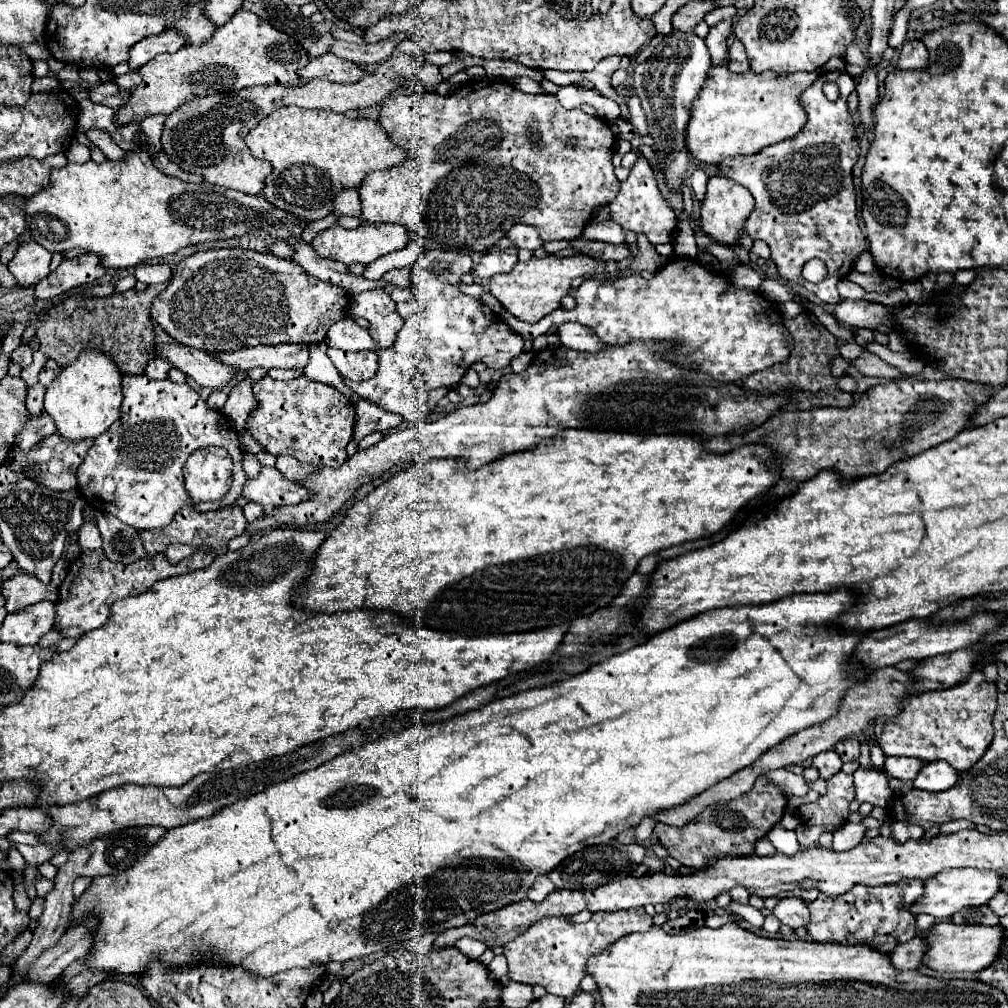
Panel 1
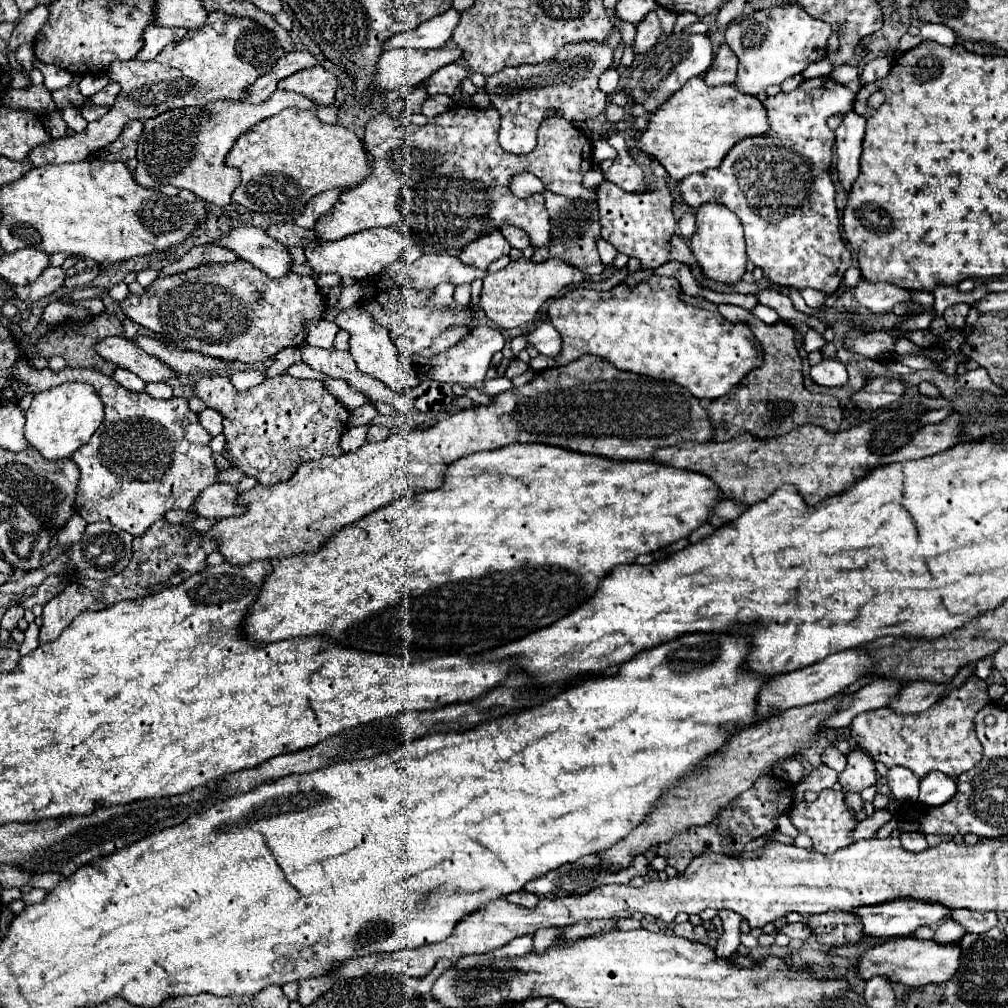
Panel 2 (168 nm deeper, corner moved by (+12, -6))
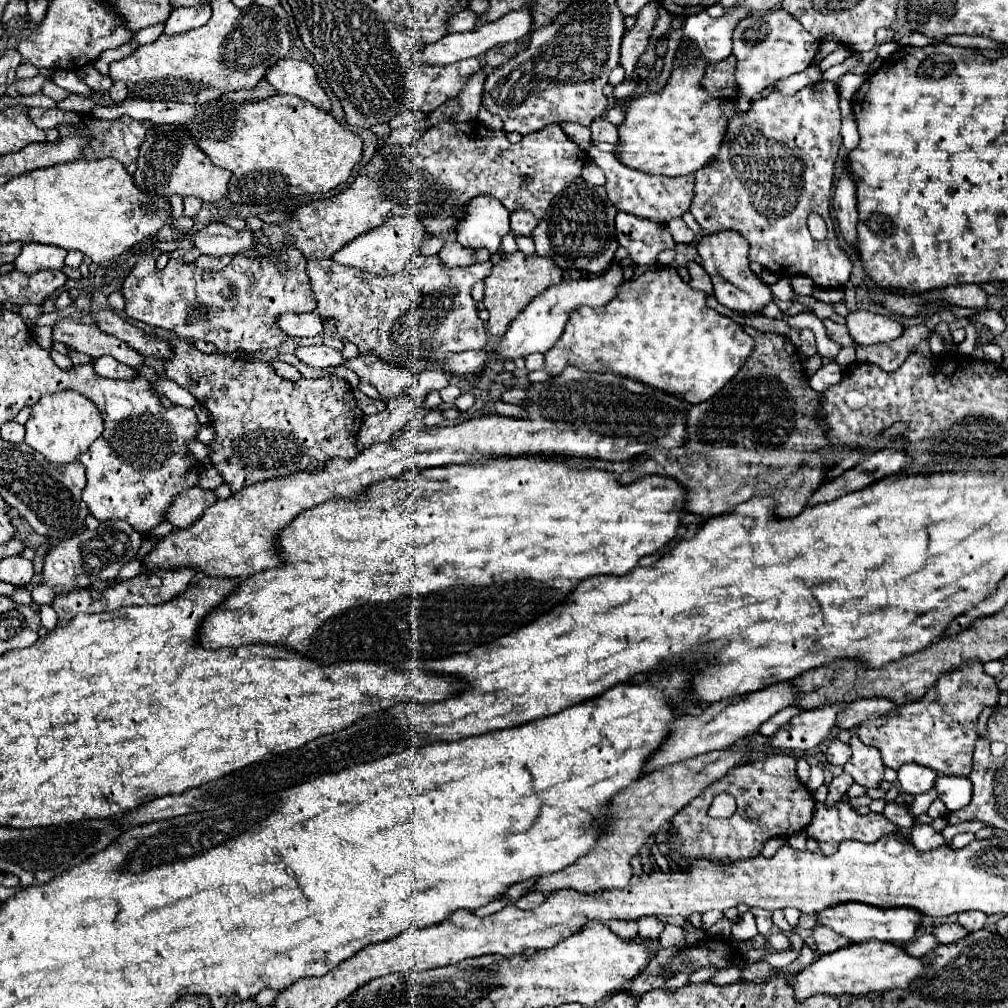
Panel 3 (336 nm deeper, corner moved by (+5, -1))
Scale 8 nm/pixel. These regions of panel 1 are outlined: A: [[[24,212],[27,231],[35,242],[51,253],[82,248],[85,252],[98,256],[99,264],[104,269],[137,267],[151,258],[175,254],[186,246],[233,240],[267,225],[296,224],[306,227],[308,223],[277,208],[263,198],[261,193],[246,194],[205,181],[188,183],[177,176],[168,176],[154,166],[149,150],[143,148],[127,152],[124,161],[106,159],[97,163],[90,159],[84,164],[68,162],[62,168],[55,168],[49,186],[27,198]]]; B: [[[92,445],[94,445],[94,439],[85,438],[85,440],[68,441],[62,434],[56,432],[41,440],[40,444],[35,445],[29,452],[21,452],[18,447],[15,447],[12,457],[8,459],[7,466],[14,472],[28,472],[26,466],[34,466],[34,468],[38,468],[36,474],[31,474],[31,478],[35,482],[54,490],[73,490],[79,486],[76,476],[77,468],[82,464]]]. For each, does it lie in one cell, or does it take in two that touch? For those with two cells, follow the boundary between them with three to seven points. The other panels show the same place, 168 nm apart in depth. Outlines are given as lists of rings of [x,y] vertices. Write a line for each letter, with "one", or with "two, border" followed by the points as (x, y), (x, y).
A: one
B: one

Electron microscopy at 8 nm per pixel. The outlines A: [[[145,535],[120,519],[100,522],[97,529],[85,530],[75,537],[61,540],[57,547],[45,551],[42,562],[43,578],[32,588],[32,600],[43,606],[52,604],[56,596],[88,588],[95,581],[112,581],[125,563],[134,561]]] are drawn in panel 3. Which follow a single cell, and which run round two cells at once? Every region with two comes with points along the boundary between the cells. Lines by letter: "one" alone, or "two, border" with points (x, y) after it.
A: one

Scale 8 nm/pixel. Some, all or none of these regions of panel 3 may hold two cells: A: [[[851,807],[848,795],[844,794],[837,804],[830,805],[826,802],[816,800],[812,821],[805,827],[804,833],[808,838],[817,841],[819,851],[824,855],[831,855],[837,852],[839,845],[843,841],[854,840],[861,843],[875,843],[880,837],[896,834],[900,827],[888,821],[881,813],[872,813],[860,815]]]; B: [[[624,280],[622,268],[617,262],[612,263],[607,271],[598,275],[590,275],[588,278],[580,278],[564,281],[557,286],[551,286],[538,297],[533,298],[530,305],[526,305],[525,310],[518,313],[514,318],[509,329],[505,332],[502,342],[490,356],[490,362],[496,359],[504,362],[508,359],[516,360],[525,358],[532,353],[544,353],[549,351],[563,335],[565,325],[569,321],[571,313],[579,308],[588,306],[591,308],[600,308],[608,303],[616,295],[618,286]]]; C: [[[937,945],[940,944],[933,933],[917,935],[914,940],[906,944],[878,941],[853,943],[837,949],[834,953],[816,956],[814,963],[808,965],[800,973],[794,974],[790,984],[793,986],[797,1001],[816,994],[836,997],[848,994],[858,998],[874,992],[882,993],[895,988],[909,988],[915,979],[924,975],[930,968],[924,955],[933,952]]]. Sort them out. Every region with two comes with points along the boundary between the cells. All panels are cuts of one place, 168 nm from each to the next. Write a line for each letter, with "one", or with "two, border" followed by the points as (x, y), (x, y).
A: one
B: one
C: two, border (902, 944), (902, 947), (908, 953), (915, 956), (924, 956)

